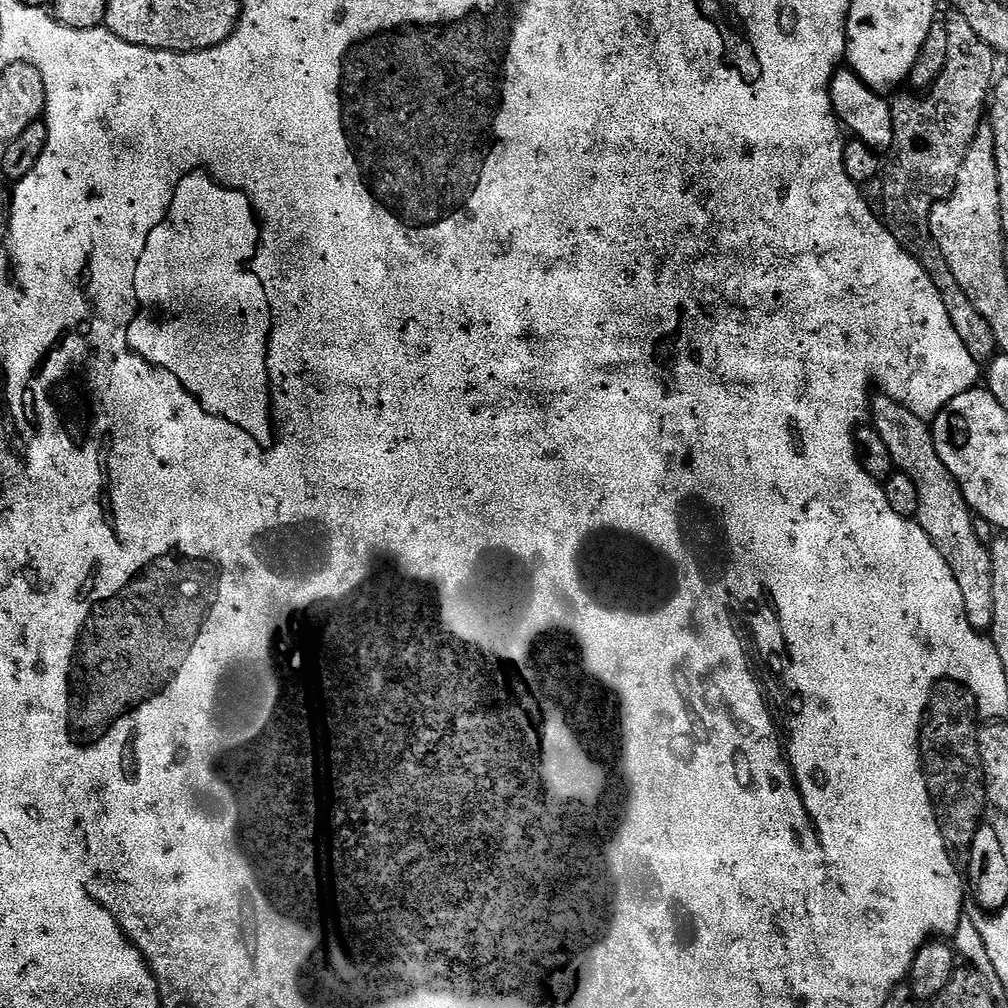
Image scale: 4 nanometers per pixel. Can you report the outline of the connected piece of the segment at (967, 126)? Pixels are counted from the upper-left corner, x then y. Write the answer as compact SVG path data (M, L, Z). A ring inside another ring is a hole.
M971 39L966 41L961 48L960 45L953 47L952 53L948 55L946 70L942 70L942 74L932 83L932 87L921 95L924 97L909 110L908 117L899 121L896 130L896 143L890 149L892 161L889 164L887 161L886 164L888 181L884 184L884 212L882 208L882 216L890 225L892 231L896 233L896 239L901 244L907 246L916 254L925 251L923 259L927 261L926 267L932 273L937 288L944 293L944 300L948 303L948 312L956 321L956 328L963 336L964 342L968 345L968 349L972 351L973 356L992 358L998 352L994 330L990 326L990 322L986 322L986 318L982 316L978 306L974 306L972 297L956 281L951 269L948 268L948 261L944 259L943 252L935 246L930 246L930 233L928 230L932 207L939 204L941 200L948 199L948 195L956 186L956 175L966 158L969 146L972 145L972 139L979 134L982 125L985 123L984 112L986 116L990 108L994 85L998 79L998 71L996 72L998 53L996 49L989 46L985 40Z

